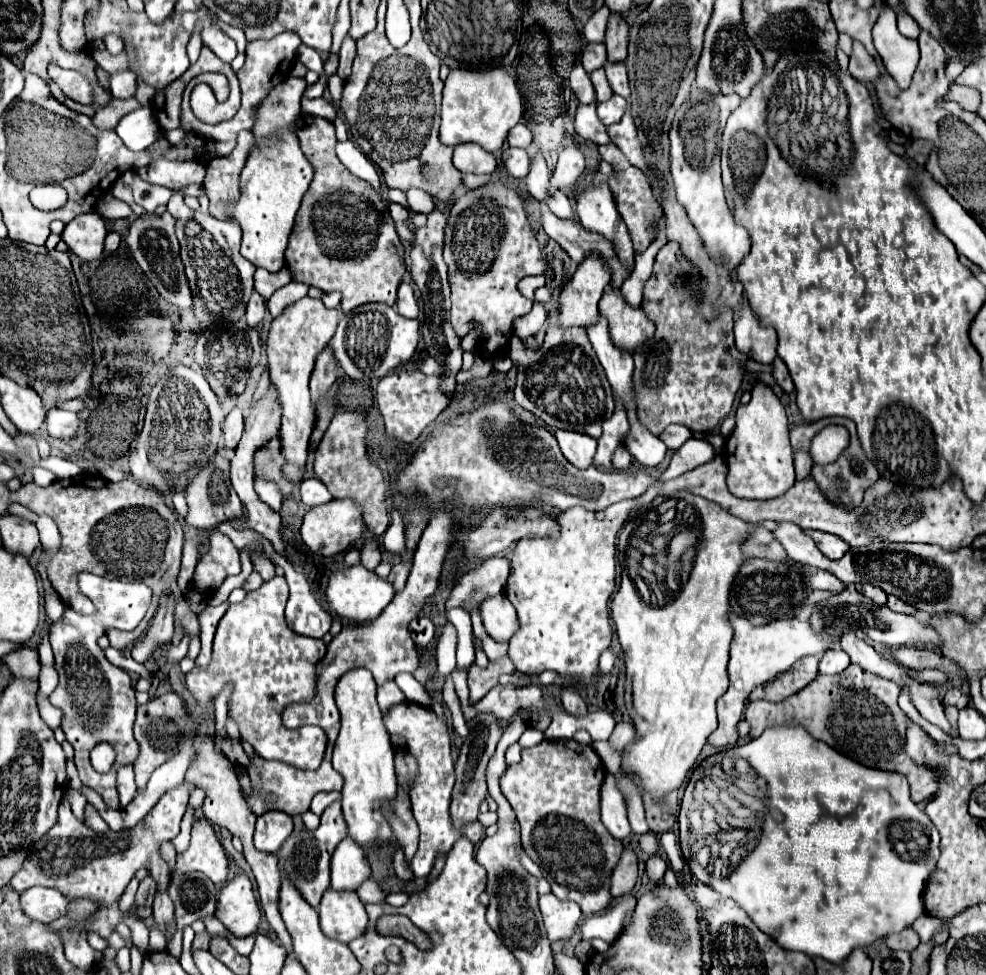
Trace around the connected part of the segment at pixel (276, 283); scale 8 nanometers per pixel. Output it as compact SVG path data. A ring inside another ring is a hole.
M281 268L279 272L275 274L269 274L269 272L255 272L255 290L267 300L275 290L283 288L285 284L291 282L291 274L287 268Z

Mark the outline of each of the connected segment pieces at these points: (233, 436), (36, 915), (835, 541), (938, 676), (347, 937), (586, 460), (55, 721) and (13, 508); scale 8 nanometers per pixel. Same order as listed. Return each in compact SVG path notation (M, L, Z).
M239 408L231 410L223 422L223 440L229 448L235 448L243 434L243 414Z
M33 886L21 894L21 906L31 920L51 924L67 912L67 898L55 888Z
M806 530L805 533L810 535L817 547L832 560L841 558L850 550L849 544L845 540L839 540L835 534L825 534L819 530Z
M921 670L917 672L917 682L933 682L933 684L945 684L949 678L947 674L939 672L939 670Z
M327 890L319 904L319 920L325 936L349 944L367 930L367 912L355 892Z
M555 430L555 438L559 442L559 448L563 456L579 470L589 468L593 464L593 454L597 448L597 442L591 436L583 436L581 432L569 432L569 430Z
M37 700L37 706L39 706L39 712L41 712L41 718L47 722L49 728L57 728L61 724L61 712L49 704L49 700Z
M19 503L10 504L8 512L16 516L22 516L22 518L29 520L29 522L33 522L33 524L37 522L37 514L35 514L35 512L31 512L31 510L27 510L25 506L22 506Z

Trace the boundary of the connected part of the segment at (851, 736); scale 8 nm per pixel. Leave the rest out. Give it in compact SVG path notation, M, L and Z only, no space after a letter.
M851 664L845 672L837 676L819 674L813 684L801 692L789 696L783 702L749 702L745 710L745 720L738 723L739 737L757 738L765 728L797 722L813 738L829 744L847 758L879 770L893 770L905 774L911 786L911 800L923 802L935 796L939 790L939 776L927 766L919 766L905 752L905 730L909 724L907 714L897 704L899 686L891 680L879 678Z

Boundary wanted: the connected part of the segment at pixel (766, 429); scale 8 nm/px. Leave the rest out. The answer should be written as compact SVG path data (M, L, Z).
M757 382L751 390L751 402L737 408L735 430L723 446L723 458L729 468L727 486L733 496L745 500L771 500L783 496L783 492L787 492L791 484L795 484L789 431L783 404L769 386Z

